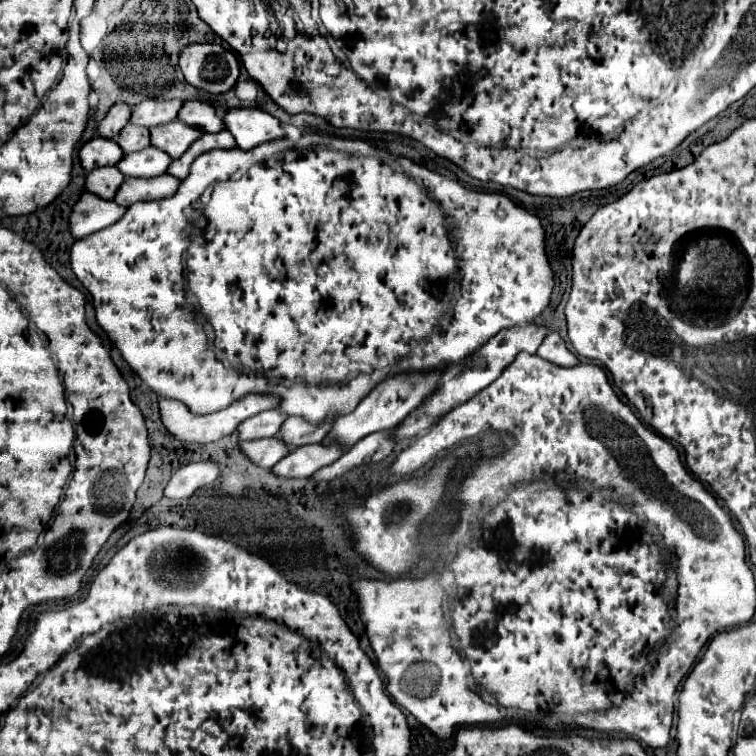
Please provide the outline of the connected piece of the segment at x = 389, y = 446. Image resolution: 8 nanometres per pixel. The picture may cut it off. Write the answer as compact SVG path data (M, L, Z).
M395 429L377 431L373 435L367 435L363 441L359 441L351 449L347 449L335 463L323 467L313 477L315 479L323 479L323 481L331 481L335 477L341 477L343 473L347 473L349 469L353 469L357 465L377 463L377 461L385 459L387 455L393 453L393 449L397 445L393 435L395 435Z

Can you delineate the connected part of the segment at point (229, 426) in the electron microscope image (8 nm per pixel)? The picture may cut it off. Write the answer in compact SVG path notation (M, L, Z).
M245 395L243 399L231 403L231 407L225 407L223 411L215 411L211 415L191 415L191 411L187 411L187 407L183 407L183 403L171 401L171 399L161 399L159 407L161 407L161 421L163 421L163 425L177 439L209 443L209 441L217 441L217 439L233 433L237 429L237 425L243 423L243 419L249 419L251 415L257 415L257 413L267 411L267 409L275 409L275 403L279 403L277 395Z

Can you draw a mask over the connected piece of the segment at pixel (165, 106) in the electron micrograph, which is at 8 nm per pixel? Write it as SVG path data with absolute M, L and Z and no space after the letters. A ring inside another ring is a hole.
M145 99L143 103L133 107L131 123L143 125L143 127L155 127L155 125L171 123L177 119L179 107L183 107L183 101L179 101L179 99L171 99L171 101Z

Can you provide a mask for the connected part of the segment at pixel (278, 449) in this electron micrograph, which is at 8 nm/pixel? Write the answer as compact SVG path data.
M269 437L269 439L253 439L253 441L241 441L241 451L257 465L261 467L275 467L279 459L291 453L289 447L283 447L283 441L279 437Z

